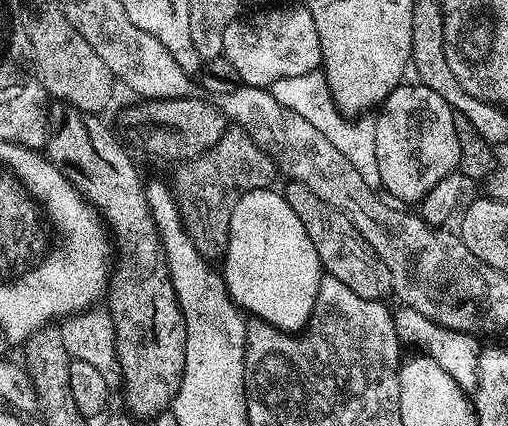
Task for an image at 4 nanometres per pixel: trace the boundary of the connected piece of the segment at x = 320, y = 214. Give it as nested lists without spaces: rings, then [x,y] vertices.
[[[292,180],[284,183],[283,193],[287,204],[291,204],[291,209],[295,211],[295,216],[303,220],[303,228],[307,228],[307,236],[311,236],[311,244],[315,244],[315,252],[321,261],[322,271],[328,277],[339,280],[342,284],[347,284],[351,292],[360,298],[384,299],[393,289],[391,284],[391,272],[387,272],[387,264],[379,260],[379,256],[369,245],[367,240],[351,224],[351,220],[343,212],[339,212],[331,204],[319,200],[311,188],[302,182]]]

